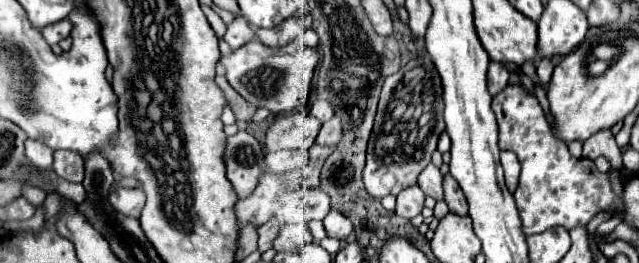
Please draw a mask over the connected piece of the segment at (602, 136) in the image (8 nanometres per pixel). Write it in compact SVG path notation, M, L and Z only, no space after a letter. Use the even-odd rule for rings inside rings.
M601 129L597 131L595 135L591 135L585 143L583 143L583 157L595 161L597 157L605 155L611 163L611 169L621 169L623 163L621 163L621 151L615 143L615 137L611 133L611 129Z

